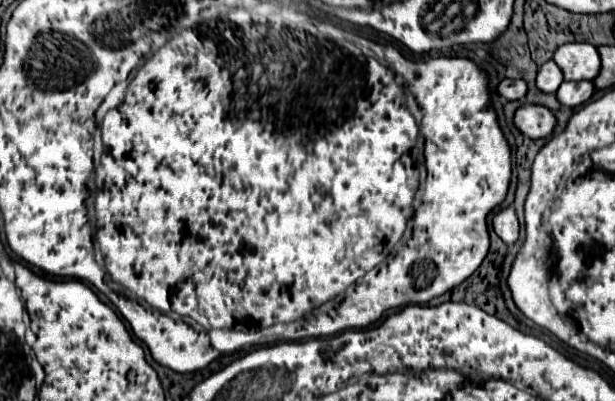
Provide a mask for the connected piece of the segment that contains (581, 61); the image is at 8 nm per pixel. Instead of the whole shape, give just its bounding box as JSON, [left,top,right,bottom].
[555,43,599,81]

